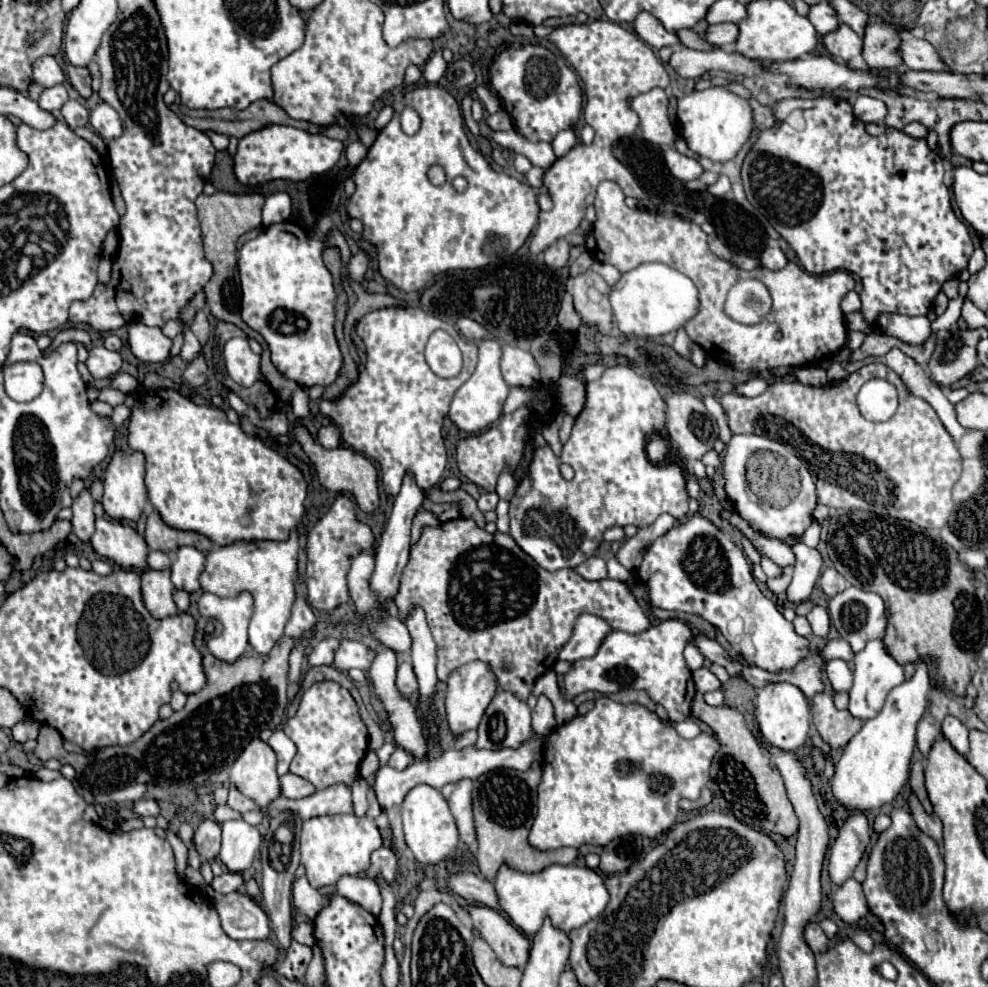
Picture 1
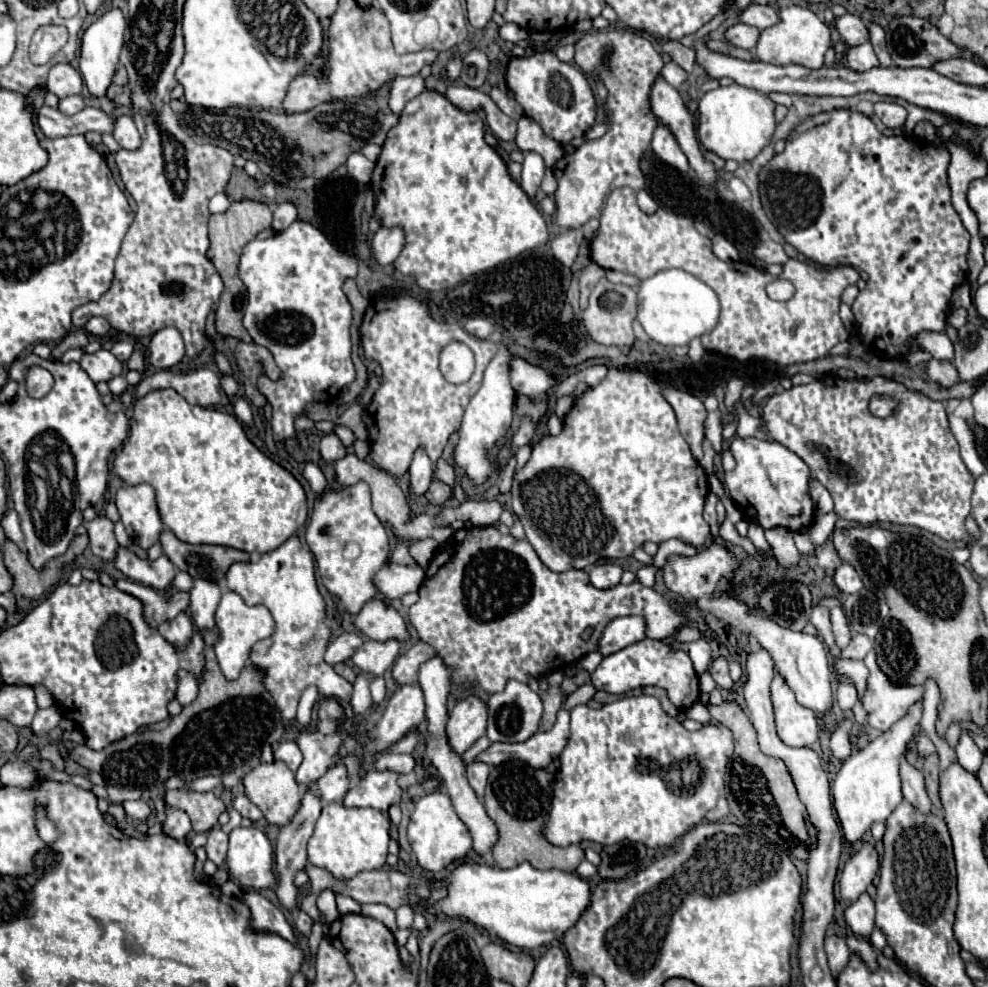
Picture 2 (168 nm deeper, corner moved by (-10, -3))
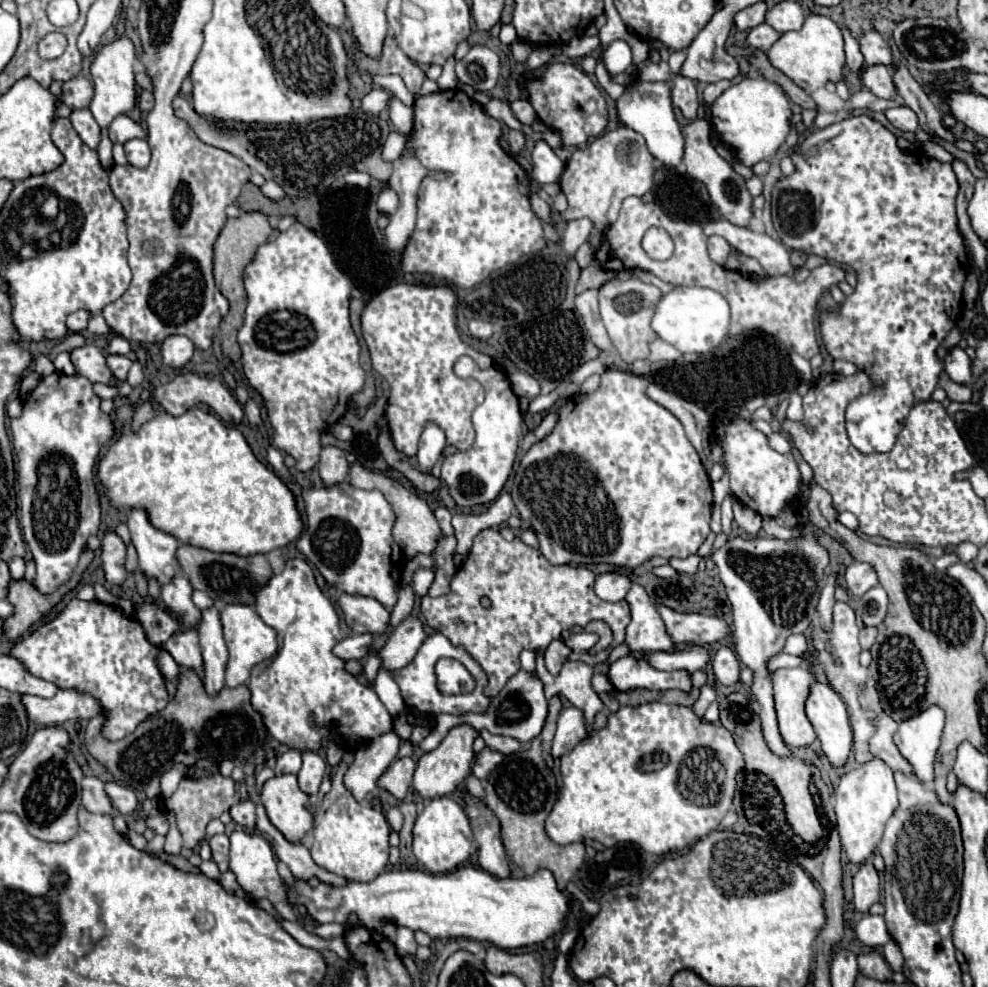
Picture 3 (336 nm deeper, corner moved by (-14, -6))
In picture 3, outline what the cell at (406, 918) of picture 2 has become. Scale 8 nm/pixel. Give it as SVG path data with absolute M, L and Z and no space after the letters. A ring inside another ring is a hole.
M400 927L394 947L396 947L396 953L400 957L414 957L414 953L418 949L418 945L414 941L414 931L412 929L406 929L406 927Z

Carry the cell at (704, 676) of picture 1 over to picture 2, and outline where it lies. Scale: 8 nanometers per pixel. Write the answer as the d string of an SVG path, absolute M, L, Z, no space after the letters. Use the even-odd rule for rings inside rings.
M716 658L712 664L710 664L710 676L714 678L714 682L720 686L720 688L726 688L730 690L732 688L732 678L728 674L728 662L724 658Z

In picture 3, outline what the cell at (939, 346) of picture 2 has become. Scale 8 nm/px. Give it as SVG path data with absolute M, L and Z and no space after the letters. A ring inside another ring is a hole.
M952 347L944 359L944 371L954 383L972 385L972 361L960 347Z

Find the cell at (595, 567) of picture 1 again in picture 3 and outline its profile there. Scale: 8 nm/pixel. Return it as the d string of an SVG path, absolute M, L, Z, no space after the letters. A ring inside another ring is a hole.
M604 573L596 577L596 595L604 601L622 601L630 589L630 579L620 573Z

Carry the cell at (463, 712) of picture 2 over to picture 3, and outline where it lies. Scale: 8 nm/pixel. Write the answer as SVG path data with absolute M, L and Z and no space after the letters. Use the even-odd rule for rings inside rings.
M458 725L454 729L450 729L450 733L442 739L442 743L430 751L430 753L424 753L420 759L418 759L418 773L414 771L414 779L412 779L412 787L414 791L424 797L424 799L434 799L434 797L444 797L452 791L456 791L462 781L470 775L470 769L472 769L472 761L474 761L474 751L472 751L472 743L476 739L476 731L470 727L470 725Z

